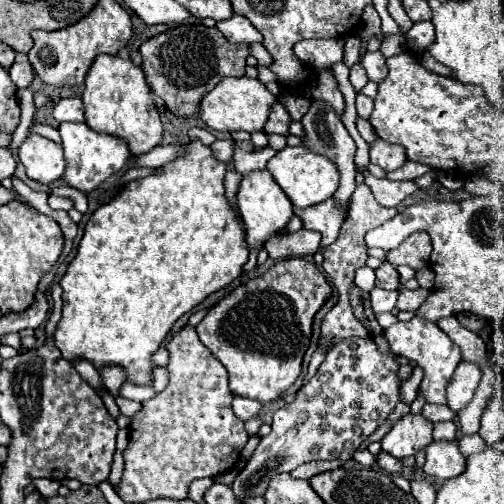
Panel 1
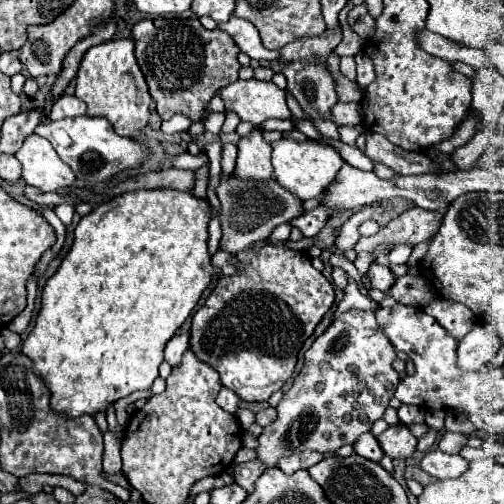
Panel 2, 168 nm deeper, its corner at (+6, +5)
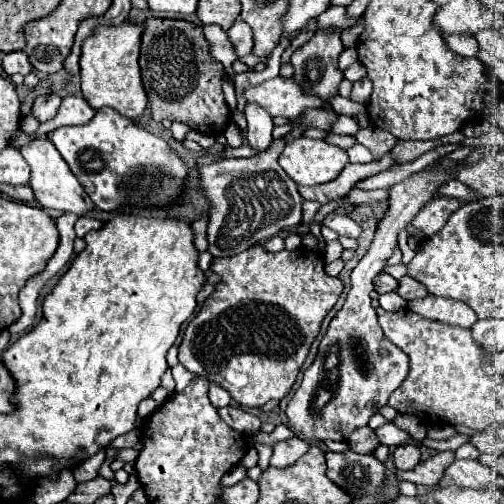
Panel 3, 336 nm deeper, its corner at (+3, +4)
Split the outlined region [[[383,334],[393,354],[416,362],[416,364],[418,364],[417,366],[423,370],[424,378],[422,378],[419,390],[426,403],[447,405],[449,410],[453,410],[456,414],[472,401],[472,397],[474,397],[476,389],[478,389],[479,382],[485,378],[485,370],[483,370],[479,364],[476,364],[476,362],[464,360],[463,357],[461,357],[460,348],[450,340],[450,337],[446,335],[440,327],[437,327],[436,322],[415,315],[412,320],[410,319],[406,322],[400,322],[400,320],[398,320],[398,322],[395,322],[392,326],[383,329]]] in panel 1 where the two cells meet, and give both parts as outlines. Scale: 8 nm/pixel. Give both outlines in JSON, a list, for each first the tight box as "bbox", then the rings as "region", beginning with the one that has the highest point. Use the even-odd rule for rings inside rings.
[{"bbox":[383,315,463,405],"region":[[[418,315],[406,322],[398,320],[392,326],[383,329],[383,334],[393,354],[416,362],[417,366],[423,370],[424,378],[422,378],[419,390],[426,403],[447,405],[447,385],[463,359],[460,348],[440,327],[437,327],[436,322]]]},{"bbox":[447,359,485,414],"region":[[[462,359],[447,385],[447,406],[456,414],[472,401],[485,370],[476,362]]]}]

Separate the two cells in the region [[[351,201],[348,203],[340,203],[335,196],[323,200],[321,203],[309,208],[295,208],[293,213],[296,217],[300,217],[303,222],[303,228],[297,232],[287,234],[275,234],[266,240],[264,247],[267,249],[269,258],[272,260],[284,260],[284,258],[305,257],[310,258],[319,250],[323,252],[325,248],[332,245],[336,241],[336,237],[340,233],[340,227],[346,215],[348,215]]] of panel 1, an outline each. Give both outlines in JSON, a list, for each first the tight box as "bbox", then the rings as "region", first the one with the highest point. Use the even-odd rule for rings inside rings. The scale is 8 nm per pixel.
[{"bbox":[293,196,351,251],"region":[[[335,196],[323,200],[321,203],[309,208],[295,208],[293,213],[296,217],[300,217],[303,227],[307,230],[320,232],[321,251],[336,241],[336,237],[340,233],[340,227],[346,215],[348,215],[351,201],[348,203],[340,203]]]},{"bbox":[264,228,321,260],"region":[[[302,228],[297,232],[275,234],[266,240],[264,247],[272,260],[284,258],[310,258],[321,249],[321,234],[313,230]]]}]

